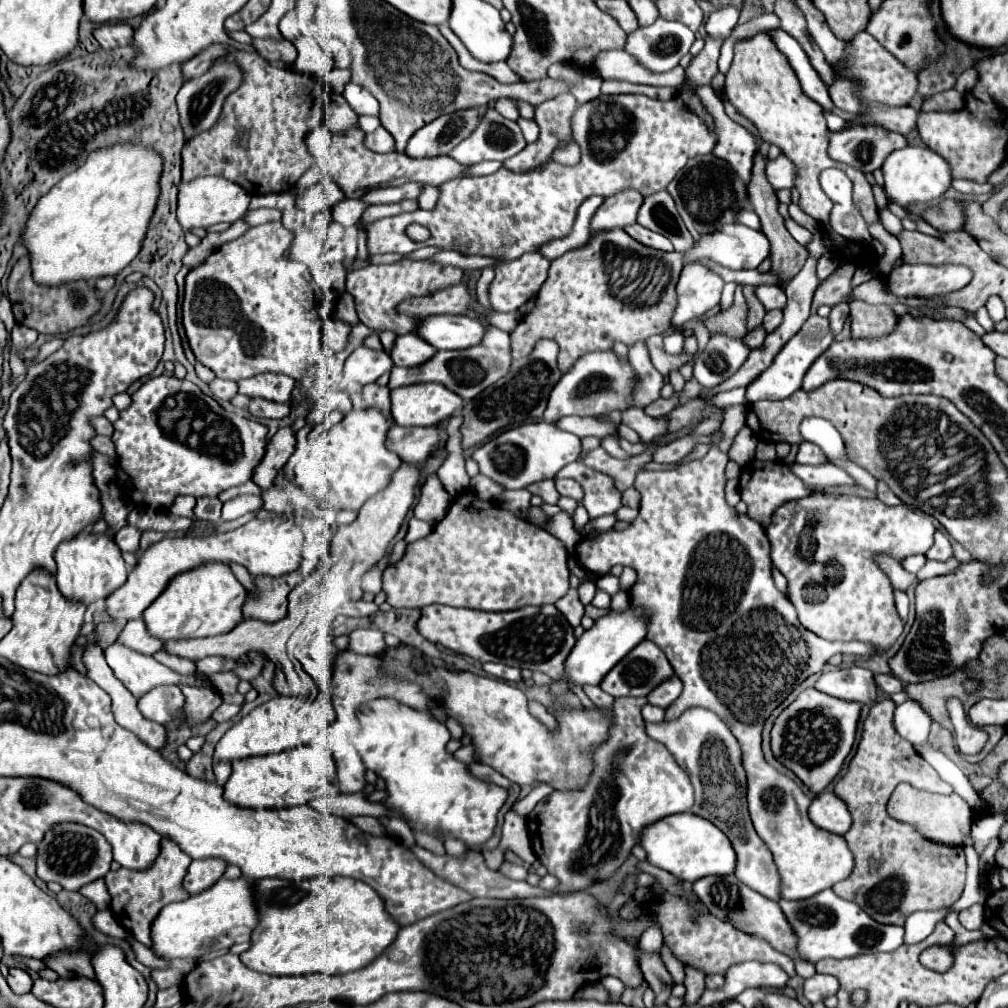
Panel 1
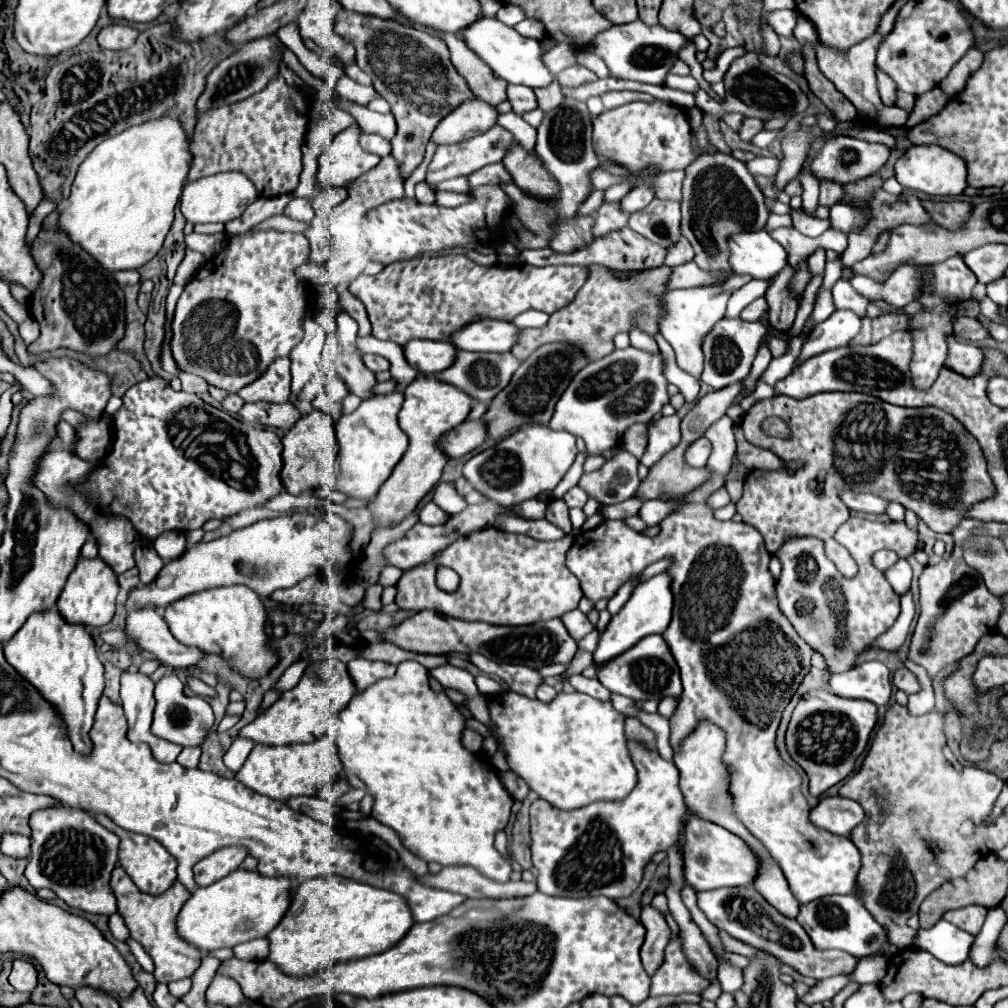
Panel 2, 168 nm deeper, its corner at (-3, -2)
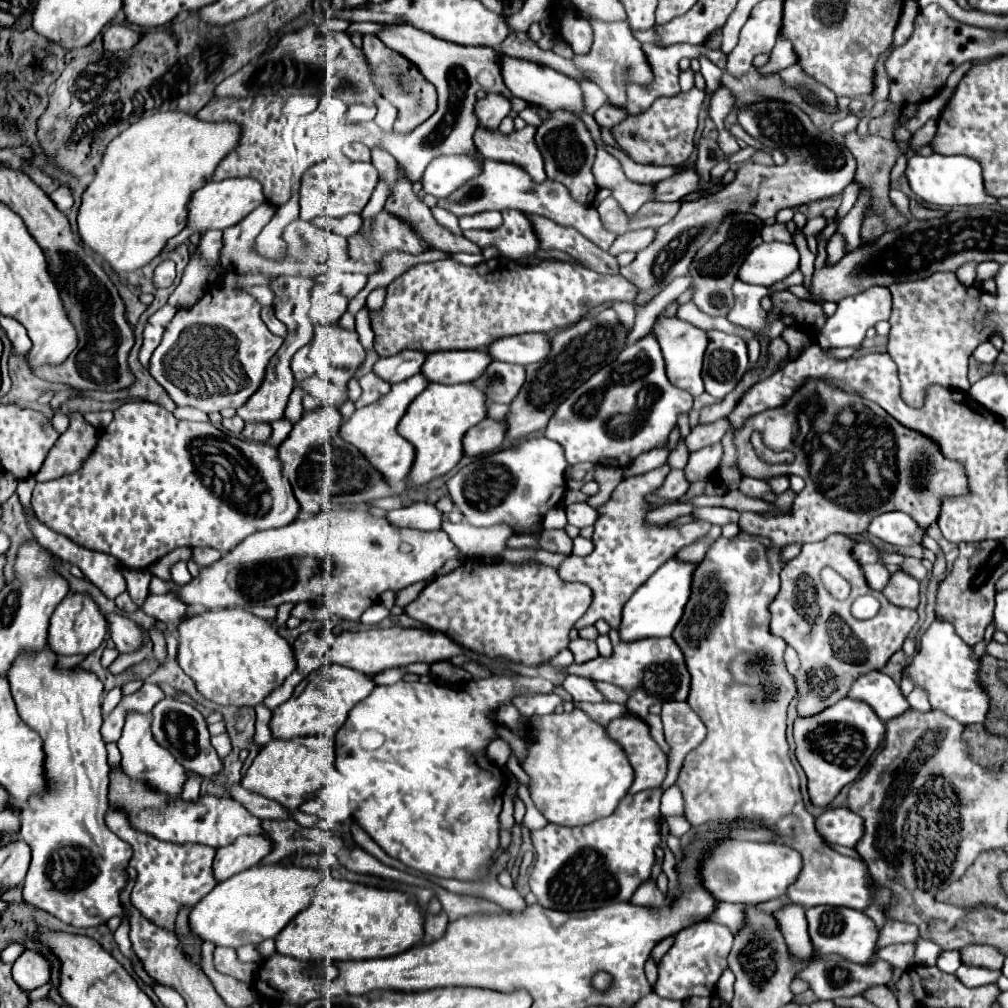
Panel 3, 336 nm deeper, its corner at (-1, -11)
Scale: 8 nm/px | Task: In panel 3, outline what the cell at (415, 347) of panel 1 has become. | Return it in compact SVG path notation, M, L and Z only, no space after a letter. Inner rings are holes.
M484 350L430 352L426 354L420 372L428 382L460 384L460 382L472 382L478 376L482 376L482 372L490 362L492 358Z

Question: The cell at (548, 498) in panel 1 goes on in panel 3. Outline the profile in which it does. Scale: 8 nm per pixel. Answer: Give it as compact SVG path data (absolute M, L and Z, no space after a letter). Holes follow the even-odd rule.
M542 530L540 532L540 546L548 552L560 552L570 554L572 552L572 538L566 534L566 530Z

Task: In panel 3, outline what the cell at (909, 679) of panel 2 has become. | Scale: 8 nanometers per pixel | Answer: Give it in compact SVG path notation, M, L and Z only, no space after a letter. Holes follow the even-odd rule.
M932 622L922 636L920 650L904 670L916 688L928 692L934 710L942 710L962 724L982 724L988 712L988 696L978 686L978 658L972 656L968 644L964 644L948 622Z

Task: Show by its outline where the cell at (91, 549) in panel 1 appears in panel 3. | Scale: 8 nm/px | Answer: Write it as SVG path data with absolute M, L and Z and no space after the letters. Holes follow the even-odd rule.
M68 592L68 596L58 604L58 608L54 610L54 614L50 618L48 644L58 656L90 654L102 644L106 630L108 630L106 616L100 610L100 606L94 602L94 598L90 594L84 594L84 592Z

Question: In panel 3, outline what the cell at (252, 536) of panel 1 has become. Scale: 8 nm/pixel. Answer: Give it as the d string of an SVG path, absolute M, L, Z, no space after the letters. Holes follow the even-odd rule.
M342 508L334 512L318 512L310 520L294 520L282 528L262 530L242 540L230 554L224 554L218 562L200 568L200 574L188 584L176 584L174 580L162 580L152 576L150 590L154 594L176 594L188 606L204 606L208 610L226 606L280 606L284 602L312 602L318 598L320 604L328 606L332 614L344 620L358 620L362 612L372 606L384 590L402 590L410 584L428 580L448 560L458 556L460 550L452 544L444 530L410 530L394 528L386 518L374 518L358 508Z

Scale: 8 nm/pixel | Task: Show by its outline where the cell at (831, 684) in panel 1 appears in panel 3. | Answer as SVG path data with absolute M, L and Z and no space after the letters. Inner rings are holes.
M868 672L860 676L852 684L848 698L866 702L882 722L888 722L910 708L894 680L882 672Z

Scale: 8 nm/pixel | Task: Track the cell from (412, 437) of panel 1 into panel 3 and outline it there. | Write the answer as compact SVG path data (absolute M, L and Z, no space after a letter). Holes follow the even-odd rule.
M490 418L482 420L480 424L476 424L466 432L466 438L462 440L464 456L478 458L498 450L504 442L504 432L506 424L502 420L490 420Z

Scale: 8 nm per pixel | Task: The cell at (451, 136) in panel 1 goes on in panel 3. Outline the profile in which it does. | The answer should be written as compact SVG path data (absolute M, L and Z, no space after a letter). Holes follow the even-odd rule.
M488 94L474 106L474 116L478 118L478 126L486 130L496 130L502 118L506 118L508 114L510 114L510 102L500 94Z

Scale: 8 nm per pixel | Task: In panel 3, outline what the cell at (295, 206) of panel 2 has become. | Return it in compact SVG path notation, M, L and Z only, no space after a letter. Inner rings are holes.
M336 156L336 158L326 158L322 162L316 162L302 176L300 218L310 222L320 214L326 214L330 218L340 218L350 212L360 214L370 200L370 192L374 190L376 180L378 180L378 172L372 164L354 162L346 156Z

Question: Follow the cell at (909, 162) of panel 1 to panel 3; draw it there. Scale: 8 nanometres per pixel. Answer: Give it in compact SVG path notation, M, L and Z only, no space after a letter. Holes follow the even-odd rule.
M912 156L908 160L906 178L916 196L928 204L936 206L976 206L976 204L994 204L996 200L986 194L982 184L982 168L974 158L968 156Z

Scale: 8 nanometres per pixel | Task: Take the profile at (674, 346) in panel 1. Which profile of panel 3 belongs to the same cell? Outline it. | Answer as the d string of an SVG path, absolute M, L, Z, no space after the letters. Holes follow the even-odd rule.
M798 269L784 280L780 280L780 282L776 282L776 284L772 284L768 290L772 290L772 292L778 292L778 290L784 290L790 286L801 285L803 282L804 276Z

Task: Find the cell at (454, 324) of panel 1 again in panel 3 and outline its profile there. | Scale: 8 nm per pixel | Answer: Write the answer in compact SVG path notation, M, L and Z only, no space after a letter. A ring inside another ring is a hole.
M518 334L494 340L486 352L500 362L510 364L532 364L544 360L550 350L550 340L544 334Z

